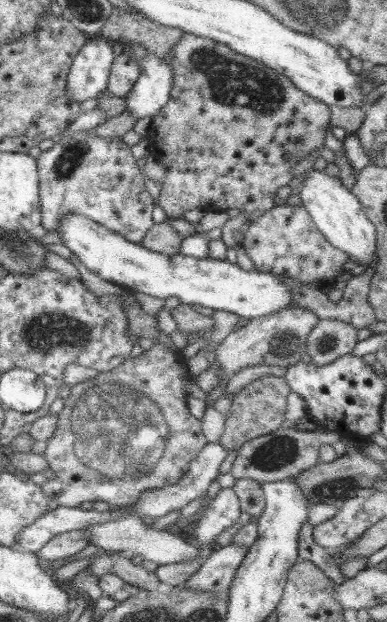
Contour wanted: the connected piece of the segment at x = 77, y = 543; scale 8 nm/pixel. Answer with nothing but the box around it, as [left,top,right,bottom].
[39,529,90,561]

